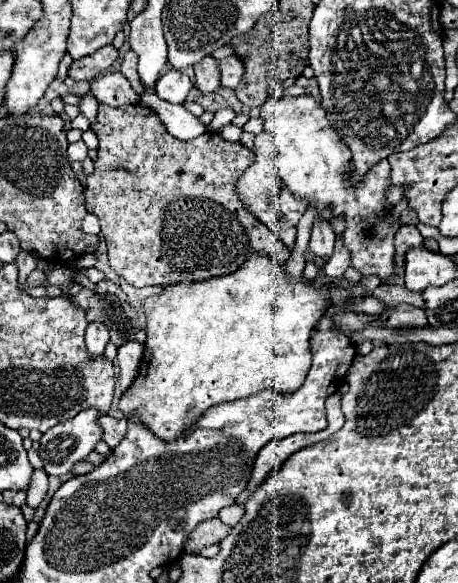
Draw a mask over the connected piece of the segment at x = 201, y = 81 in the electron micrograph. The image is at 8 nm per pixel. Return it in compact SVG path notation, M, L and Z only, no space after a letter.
M210 54L198 64L194 64L194 74L196 74L196 88L202 94L210 94L220 86L220 70L218 70L218 60Z

